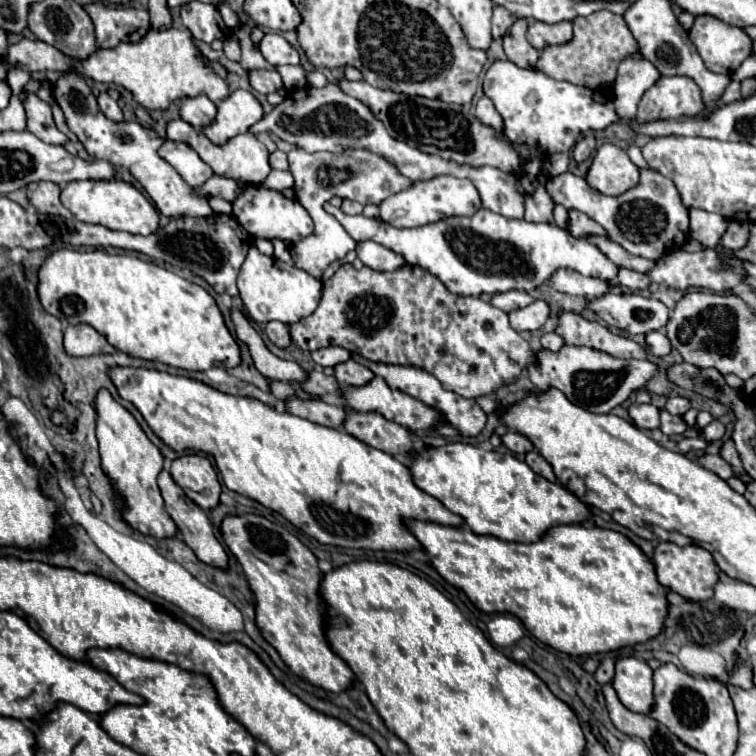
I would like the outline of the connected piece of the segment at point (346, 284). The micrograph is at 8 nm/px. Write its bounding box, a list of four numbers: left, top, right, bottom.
[290,264,538,398]

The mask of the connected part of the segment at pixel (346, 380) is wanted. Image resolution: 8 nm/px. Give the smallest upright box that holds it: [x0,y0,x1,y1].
[334,360,374,386]

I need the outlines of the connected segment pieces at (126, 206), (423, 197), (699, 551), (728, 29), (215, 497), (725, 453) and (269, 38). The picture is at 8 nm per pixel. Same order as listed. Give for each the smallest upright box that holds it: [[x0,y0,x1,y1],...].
[[60,180,159,236],[378,176,480,228],[652,542,718,602],[688,16,752,74],[170,454,220,510],[720,440,744,474],[260,32,300,66]]

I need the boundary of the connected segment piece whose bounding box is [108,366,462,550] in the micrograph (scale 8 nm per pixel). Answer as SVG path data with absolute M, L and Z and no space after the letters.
M112 366L108 368L108 376L118 394L138 408L152 432L166 446L176 452L196 450L214 456L218 472L230 490L282 514L288 522L322 544L364 550L410 550L420 548L420 544L402 524L404 518L428 520L446 526L462 524L462 518L446 510L440 500L416 488L408 468L402 466L394 456L376 450L342 430L338 432L288 412L276 412L272 406L256 398L224 394L204 382L172 376L168 372Z

